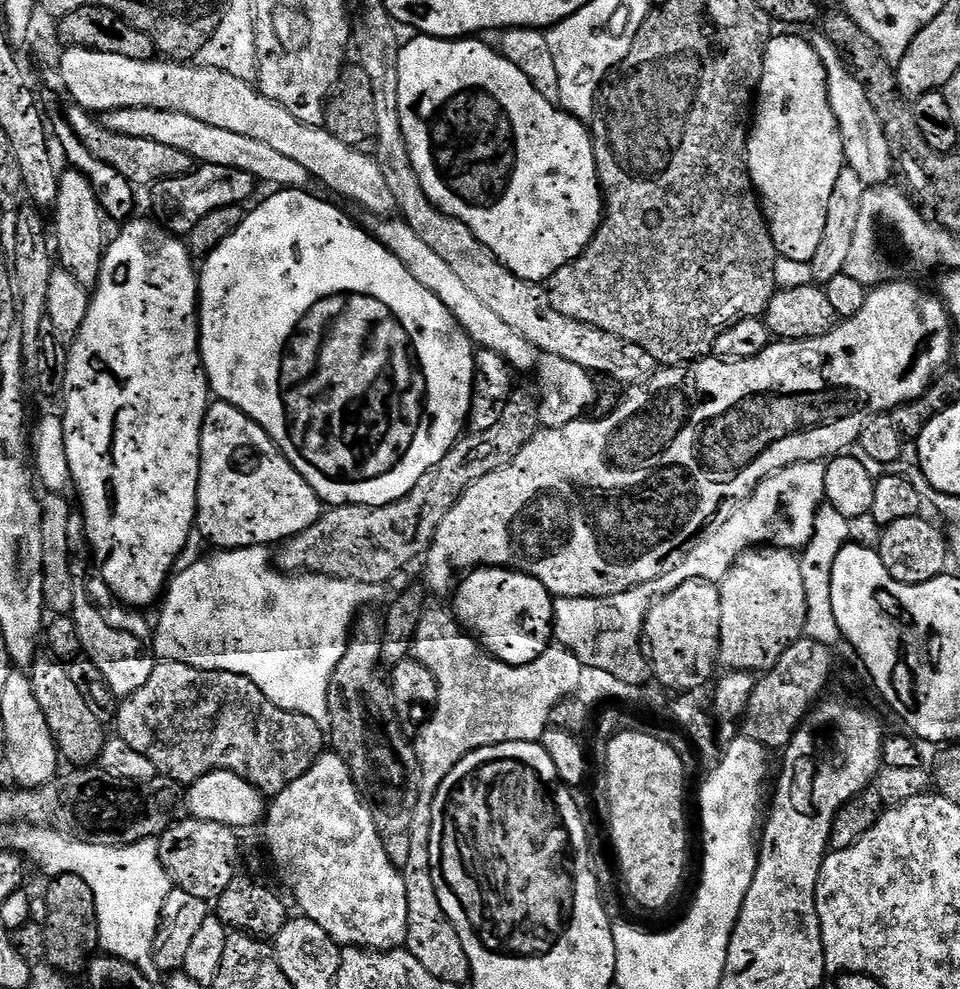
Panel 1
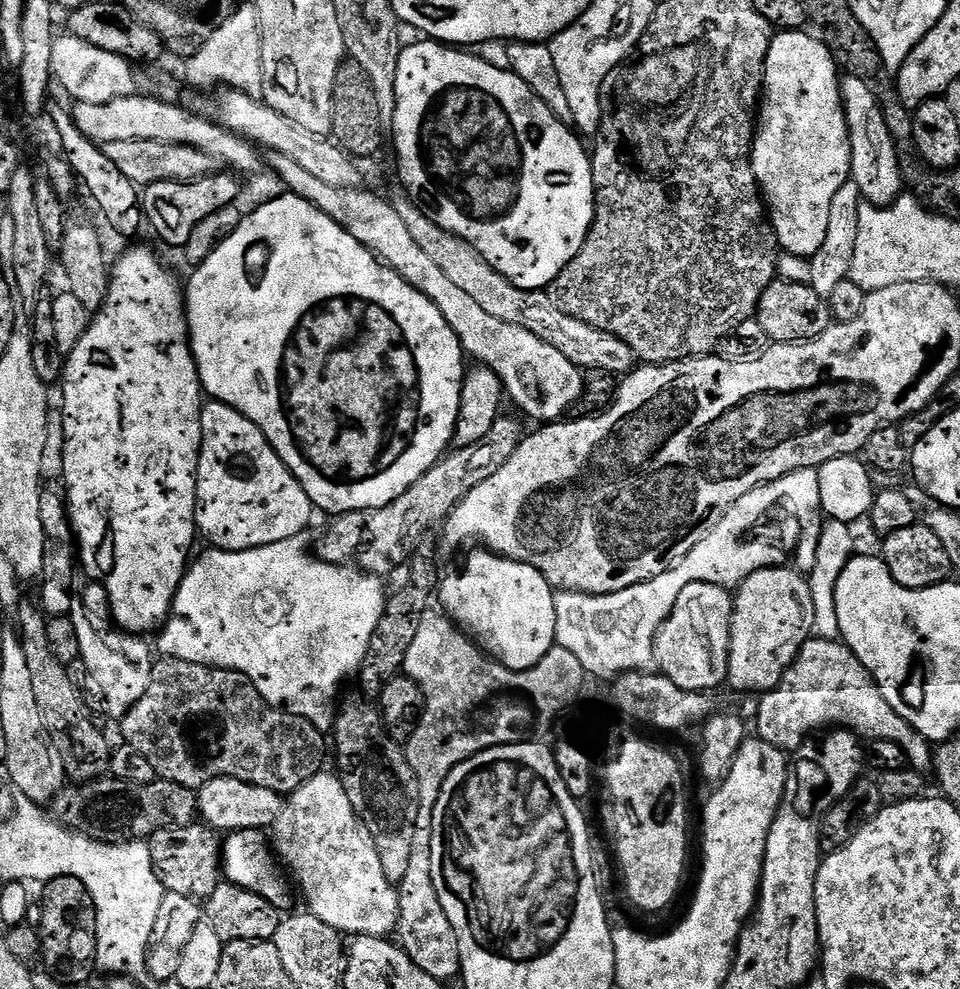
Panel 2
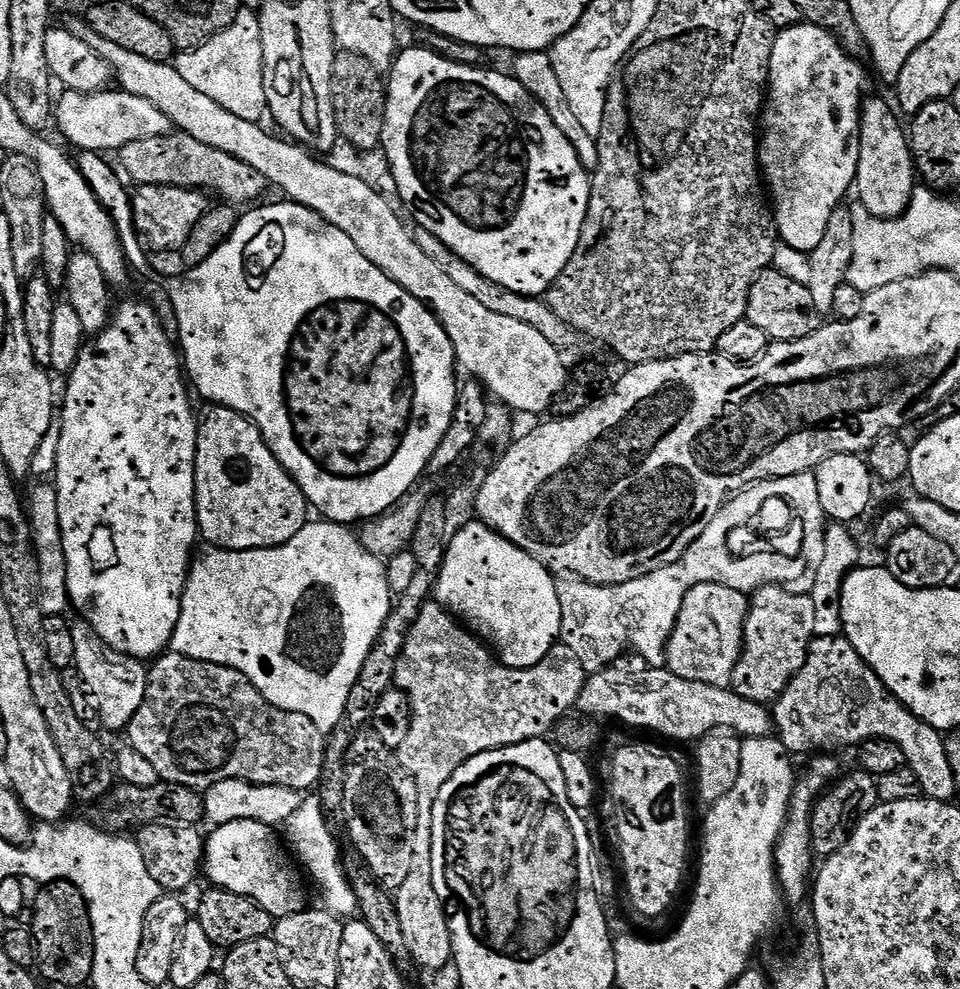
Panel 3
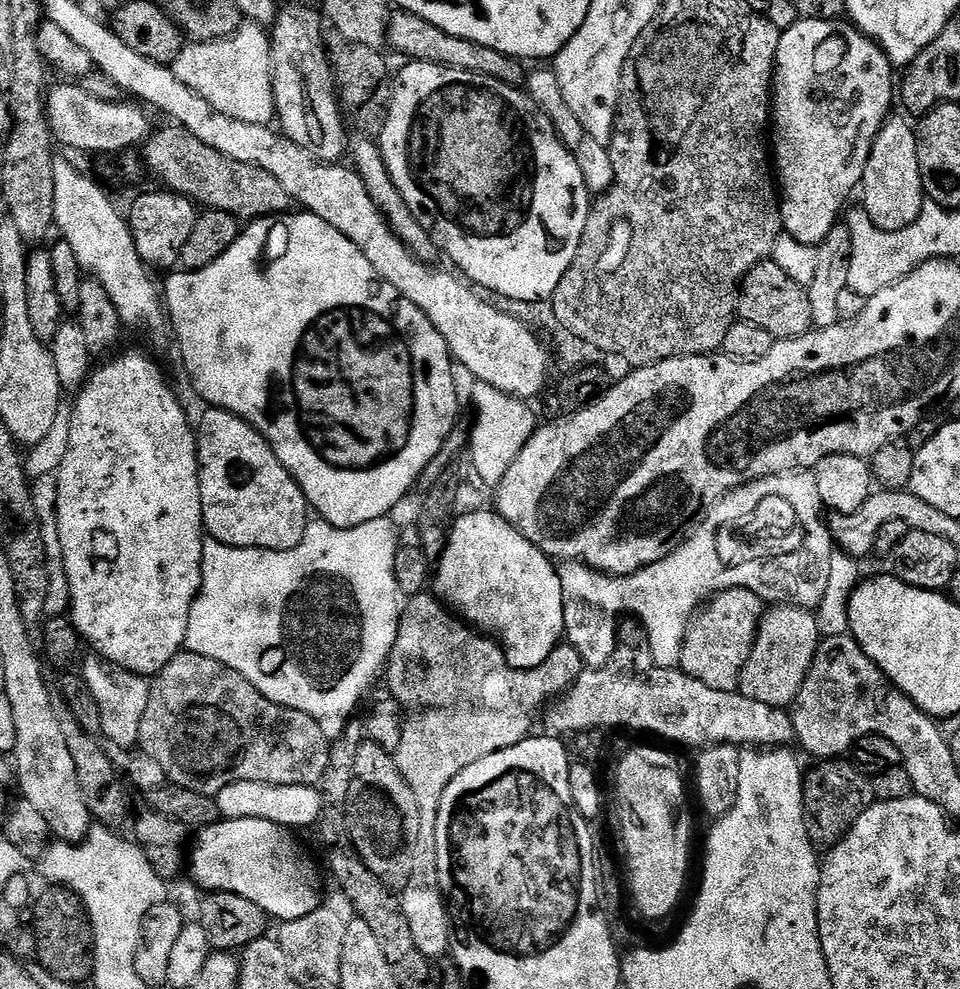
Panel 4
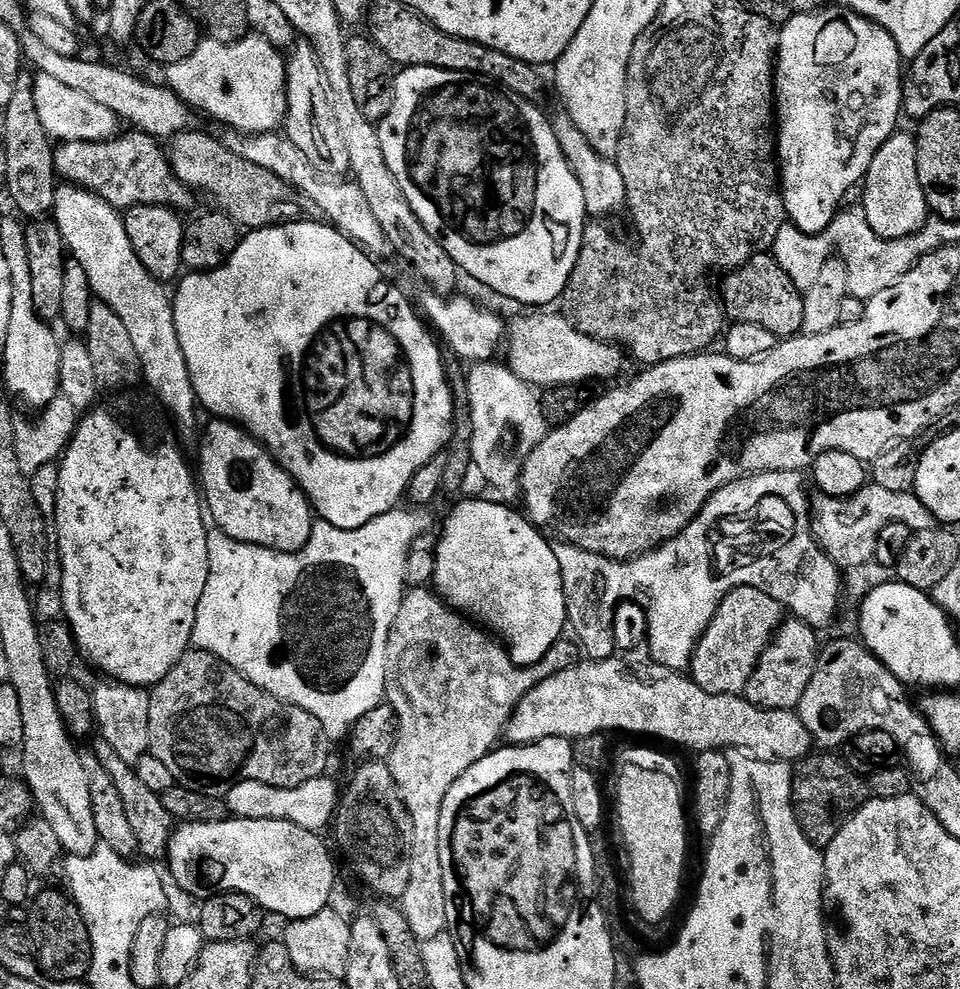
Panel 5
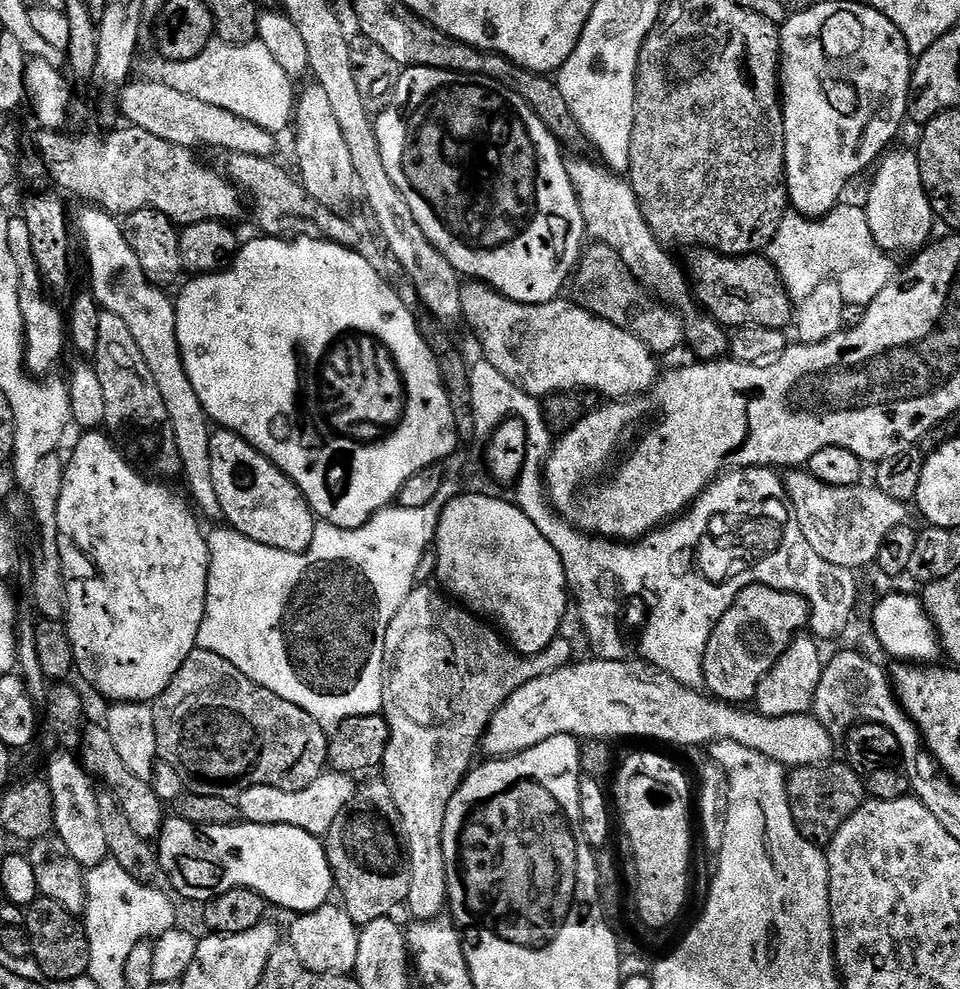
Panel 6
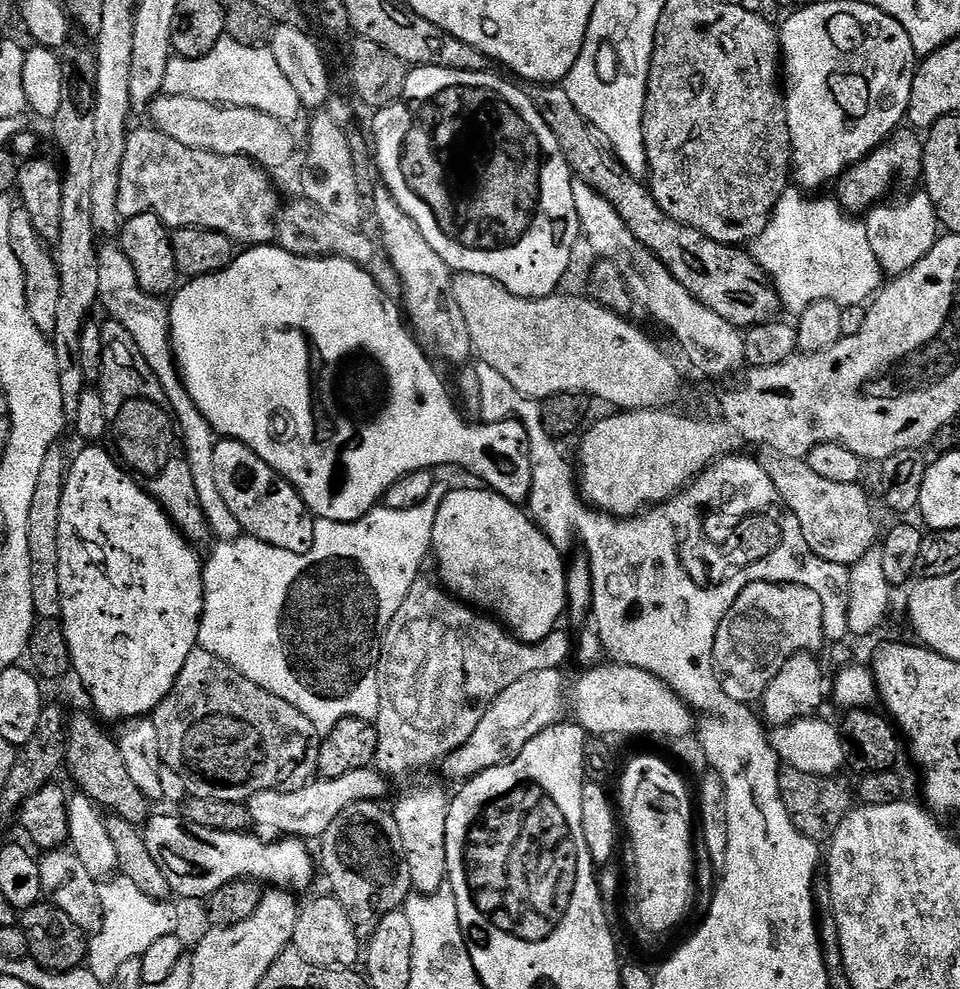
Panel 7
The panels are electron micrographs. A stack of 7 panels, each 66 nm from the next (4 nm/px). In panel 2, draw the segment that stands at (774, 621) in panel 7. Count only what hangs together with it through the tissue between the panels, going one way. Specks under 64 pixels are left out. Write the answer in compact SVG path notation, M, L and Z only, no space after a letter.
M694 582L678 594L678 602L674 602L674 610L662 622L656 635L656 663L663 676L674 686L687 692L711 693L711 688L723 685L728 679L728 655L730 654L730 626L732 625L733 593L721 584Z

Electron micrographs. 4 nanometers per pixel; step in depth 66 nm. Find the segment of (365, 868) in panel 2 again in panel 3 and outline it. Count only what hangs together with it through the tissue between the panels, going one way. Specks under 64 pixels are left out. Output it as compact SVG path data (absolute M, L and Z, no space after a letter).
M301 799L299 810L288 819L286 825L288 840L286 836L286 844L294 853L299 867L307 875L308 872L312 875L312 880L316 883L321 898L324 899L323 907L337 918L352 918L358 912L356 895L352 889L349 873L346 868L344 872L344 864L340 861L340 844L336 841L336 836L332 833L332 828L328 825L328 820L324 815L326 815L326 809L319 799Z

